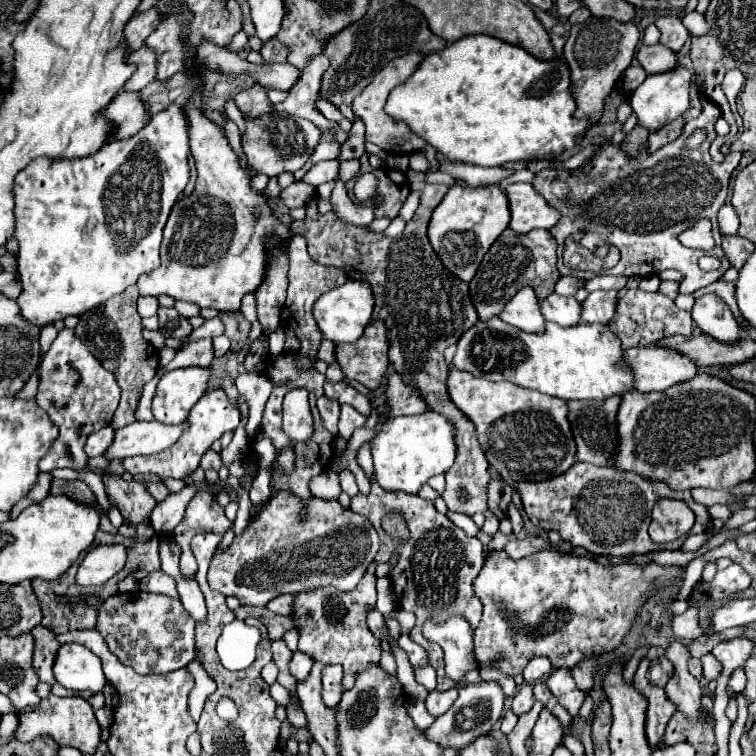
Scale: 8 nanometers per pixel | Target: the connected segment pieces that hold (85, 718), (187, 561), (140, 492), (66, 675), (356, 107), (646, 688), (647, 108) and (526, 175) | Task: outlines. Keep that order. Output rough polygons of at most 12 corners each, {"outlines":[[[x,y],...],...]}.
{"outlines":[[[49,695],[19,713],[15,739],[51,735],[61,747],[97,751],[85,699]],[[197,493],[173,539],[181,575],[197,573],[191,539],[231,527],[213,493]],[[103,475],[113,505],[131,523],[157,505],[141,481]],[[59,647],[53,673],[65,689],[101,693],[101,659]],[[423,55],[395,57],[351,103],[365,123],[365,141],[387,153],[425,147],[383,107]],[[649,659],[639,663],[635,689],[647,701],[647,739],[653,749],[675,713],[663,689],[647,683]],[[691,71],[647,75],[629,105],[645,129],[689,109]],[[527,169],[515,171],[498,185],[504,190],[508,184],[532,184],[535,174]]]}

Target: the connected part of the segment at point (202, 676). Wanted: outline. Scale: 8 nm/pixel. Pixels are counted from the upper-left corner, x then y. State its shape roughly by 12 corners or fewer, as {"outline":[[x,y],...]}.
{"outline":[[195,659],[185,669],[195,687],[189,697],[189,713],[197,721],[205,701],[217,689]]}

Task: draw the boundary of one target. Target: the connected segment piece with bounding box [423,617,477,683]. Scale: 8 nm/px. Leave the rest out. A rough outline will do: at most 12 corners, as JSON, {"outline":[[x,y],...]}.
{"outline":[[455,617],[425,623],[423,635],[443,647],[447,677],[459,683],[477,669],[473,629]]}

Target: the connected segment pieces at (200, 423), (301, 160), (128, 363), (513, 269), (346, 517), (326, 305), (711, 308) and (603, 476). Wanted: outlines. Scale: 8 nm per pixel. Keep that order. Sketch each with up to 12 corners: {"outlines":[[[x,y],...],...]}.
{"outlines":[[[223,389],[207,391],[179,441],[155,455],[125,457],[133,475],[183,479],[239,411]],[[273,111],[243,117],[253,171],[301,169],[321,139],[311,121]],[[135,285],[85,311],[79,339],[119,377],[113,429],[135,421],[157,373]],[[505,229],[471,287],[479,319],[525,285],[551,295],[557,243],[545,229]],[[279,491],[207,581],[241,605],[351,591],[379,539],[339,501]],[[349,279],[313,307],[325,339],[355,343],[371,321],[367,283]],[[715,293],[693,305],[695,325],[725,345],[741,339],[737,319]],[[575,463],[519,481],[533,525],[595,555],[659,549],[647,527],[661,497],[707,507],[639,475]]]}

